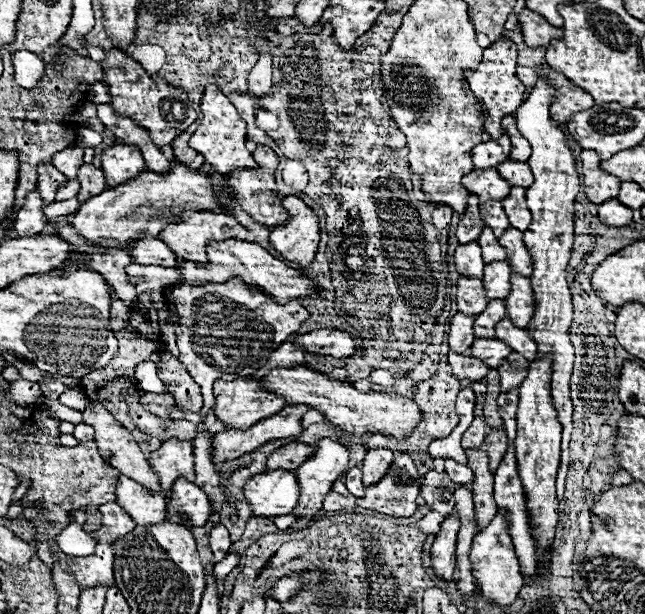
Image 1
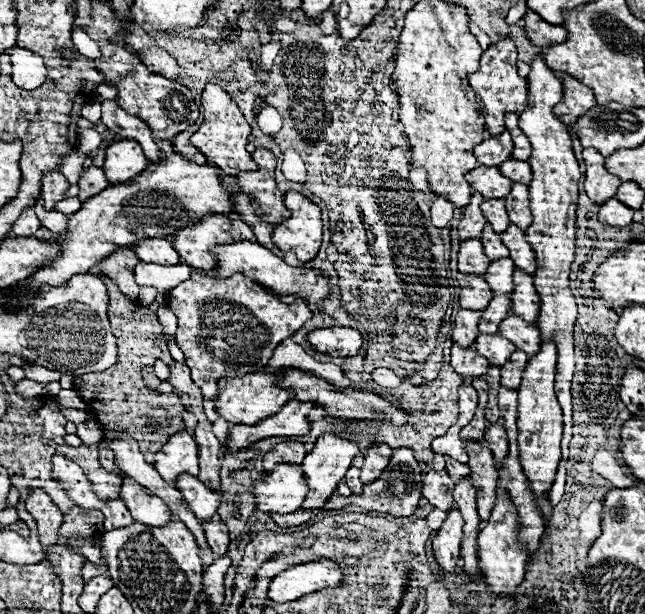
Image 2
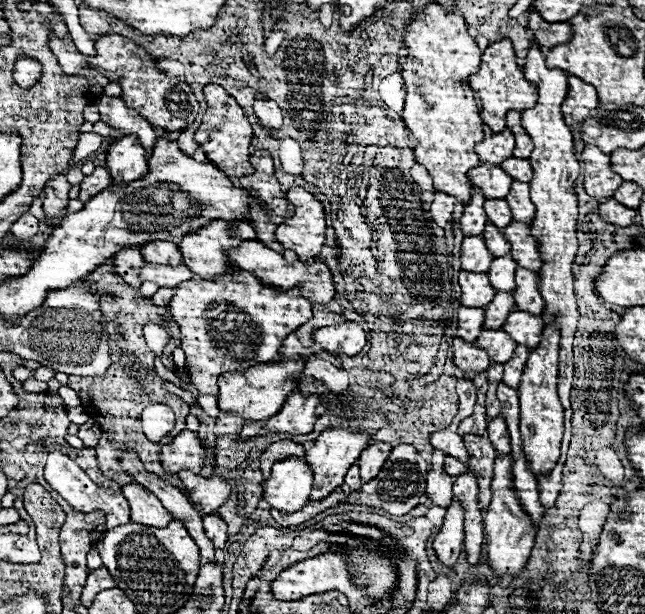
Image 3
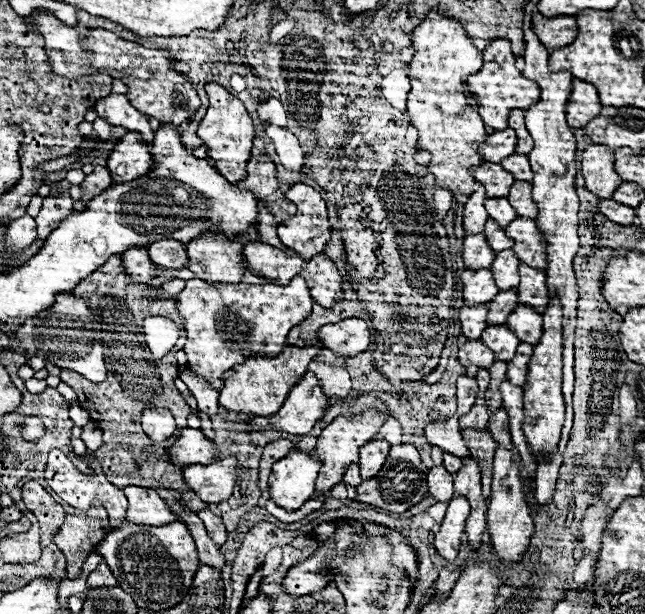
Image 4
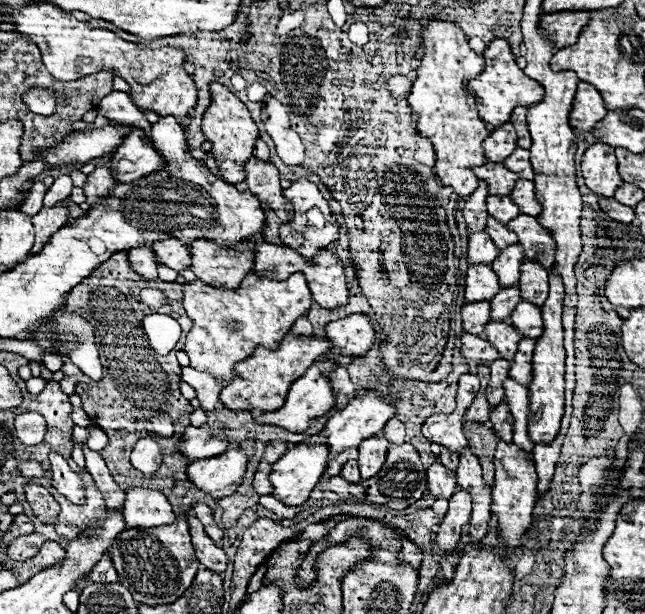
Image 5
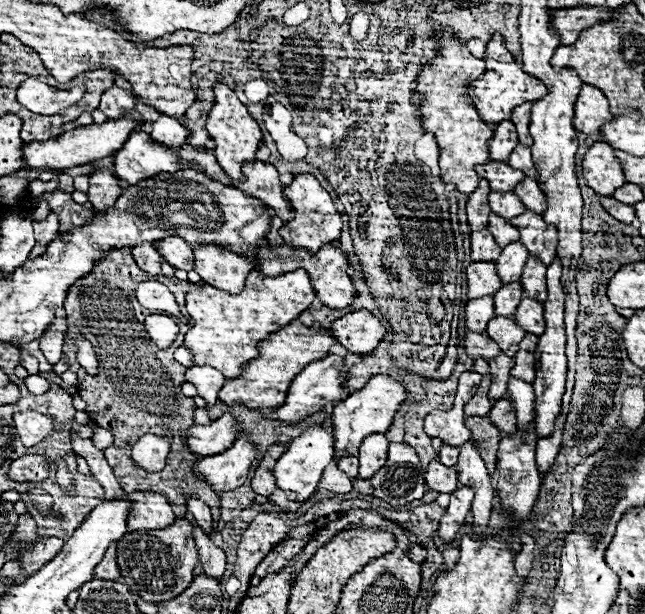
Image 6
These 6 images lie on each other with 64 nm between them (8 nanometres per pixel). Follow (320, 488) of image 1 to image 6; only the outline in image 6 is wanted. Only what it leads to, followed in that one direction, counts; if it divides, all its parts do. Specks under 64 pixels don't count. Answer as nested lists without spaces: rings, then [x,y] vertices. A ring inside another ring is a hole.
[[[374,376],[368,380],[368,384],[350,394],[346,400],[338,402],[334,412],[332,412],[332,428],[334,428],[334,436],[336,436],[336,448],[334,448],[334,462],[338,462],[340,456],[358,456],[358,448],[360,448],[360,440],[364,440],[364,436],[370,436],[372,432],[386,432],[392,424],[392,418],[398,410],[398,406],[404,402],[406,398],[406,390],[400,382],[396,382],[390,376]]]

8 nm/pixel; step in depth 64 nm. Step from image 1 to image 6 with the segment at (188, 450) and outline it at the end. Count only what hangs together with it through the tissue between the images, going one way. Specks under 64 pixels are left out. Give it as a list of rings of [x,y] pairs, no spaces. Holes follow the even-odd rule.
[[[224,414],[222,418],[206,426],[192,426],[188,428],[188,434],[186,434],[188,450],[196,452],[196,456],[220,454],[234,444],[236,430],[238,430],[238,424],[232,418],[232,414]]]

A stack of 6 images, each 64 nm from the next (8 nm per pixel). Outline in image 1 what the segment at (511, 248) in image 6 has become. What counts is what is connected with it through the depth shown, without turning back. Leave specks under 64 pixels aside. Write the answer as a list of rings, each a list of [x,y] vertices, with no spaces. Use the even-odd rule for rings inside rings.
[[[494,262],[494,264],[486,264],[484,268],[484,290],[488,300],[494,298],[506,298],[510,292],[510,264],[508,262]]]

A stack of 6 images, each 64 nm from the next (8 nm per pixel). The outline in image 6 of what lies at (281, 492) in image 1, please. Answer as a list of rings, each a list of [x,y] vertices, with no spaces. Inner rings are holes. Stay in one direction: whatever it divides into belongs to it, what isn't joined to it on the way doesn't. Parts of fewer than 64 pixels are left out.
[[[326,420],[324,424],[310,426],[302,436],[298,436],[290,442],[288,450],[276,462],[276,466],[272,470],[276,486],[288,496],[288,500],[296,500],[296,502],[308,500],[316,492],[318,480],[320,480],[324,468],[332,462],[332,456],[334,456],[334,440],[332,440],[330,420]]]

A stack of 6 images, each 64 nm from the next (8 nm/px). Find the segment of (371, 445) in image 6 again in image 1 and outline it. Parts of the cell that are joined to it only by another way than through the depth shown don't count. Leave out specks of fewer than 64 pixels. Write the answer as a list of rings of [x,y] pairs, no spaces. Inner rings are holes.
[[[372,448],[366,452],[364,464],[362,464],[362,482],[366,486],[378,484],[384,476],[384,472],[388,472],[388,468],[392,466],[392,450],[388,448]]]

